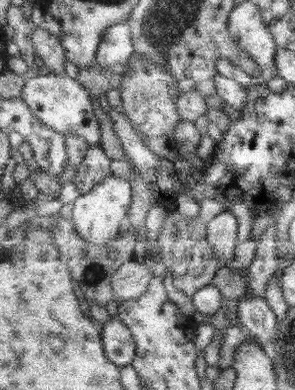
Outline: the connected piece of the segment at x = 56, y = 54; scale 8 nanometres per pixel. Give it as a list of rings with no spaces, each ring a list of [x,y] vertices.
[[[37,26],[32,33],[32,44],[52,75],[65,76],[65,61],[68,60],[68,56],[60,36]]]

